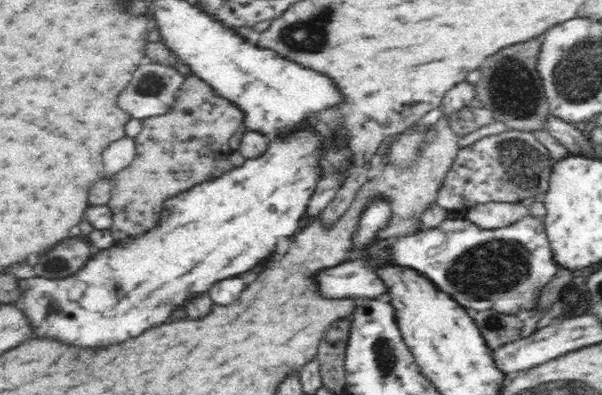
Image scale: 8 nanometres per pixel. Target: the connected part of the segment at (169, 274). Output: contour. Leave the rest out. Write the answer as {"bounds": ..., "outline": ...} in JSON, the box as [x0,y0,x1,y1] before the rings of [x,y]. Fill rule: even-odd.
{"bounds":[19,128,339,345],"outline":[[[315,128],[279,132],[275,139],[271,135],[268,150],[261,157],[245,160],[231,173],[168,199],[159,229],[131,243],[116,243],[112,248],[93,253],[93,259],[79,275],[63,281],[40,277],[19,279],[21,307],[25,307],[31,323],[37,327],[37,335],[53,335],[77,345],[117,343],[165,321],[173,305],[181,305],[193,293],[207,291],[219,279],[249,271],[275,249],[279,237],[295,235],[308,222],[309,202],[324,176],[326,155],[337,149],[337,143],[339,138],[334,133],[323,135]]]}

